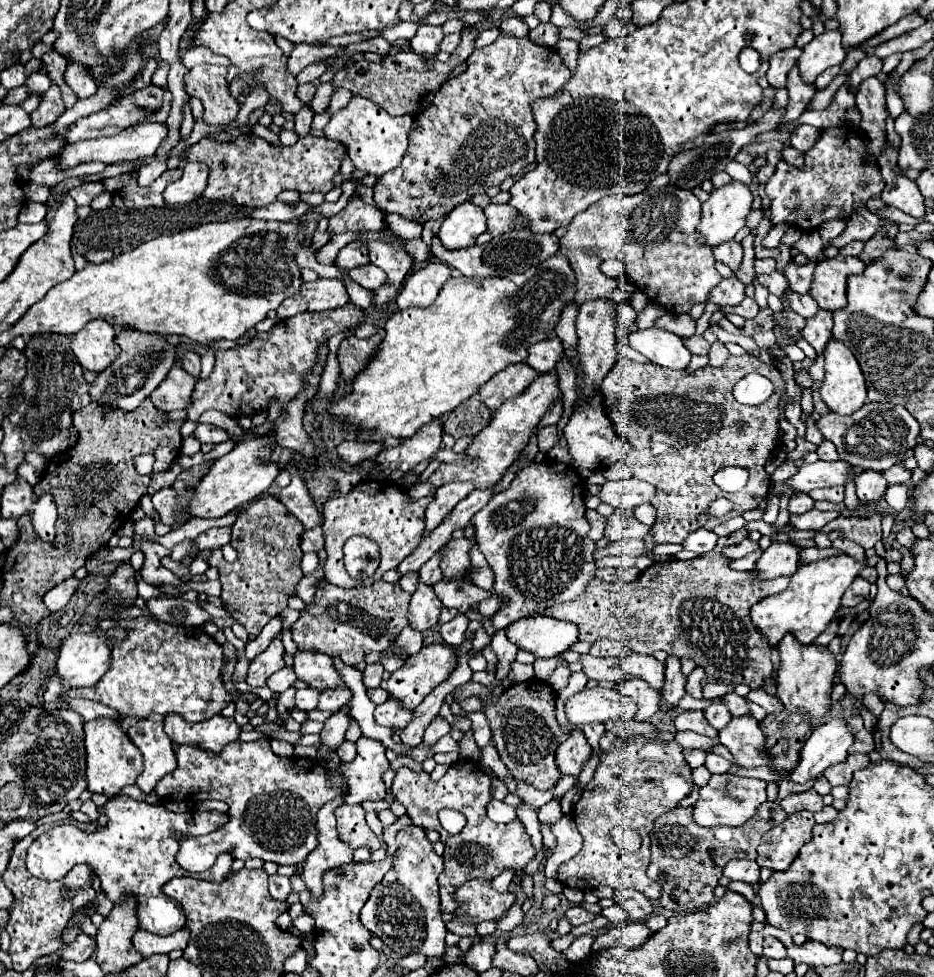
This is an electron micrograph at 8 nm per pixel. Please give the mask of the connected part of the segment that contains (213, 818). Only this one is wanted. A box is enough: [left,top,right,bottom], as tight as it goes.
[26,796,228,936]

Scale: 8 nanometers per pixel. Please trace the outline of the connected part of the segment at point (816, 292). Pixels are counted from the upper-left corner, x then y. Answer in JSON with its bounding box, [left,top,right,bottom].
[810,256,866,310]

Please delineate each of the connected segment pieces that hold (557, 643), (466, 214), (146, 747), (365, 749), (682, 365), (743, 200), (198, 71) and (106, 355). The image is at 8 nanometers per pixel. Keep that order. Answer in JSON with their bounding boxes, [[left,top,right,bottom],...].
[[506,616,578,658],[438,202,486,250],[126,720,174,794],[342,738,388,804],[630,328,690,370],[698,180,752,248],[186,66,238,126],[70,320,120,372]]

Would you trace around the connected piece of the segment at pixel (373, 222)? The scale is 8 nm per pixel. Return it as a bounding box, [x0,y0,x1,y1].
[328,198,386,234]

